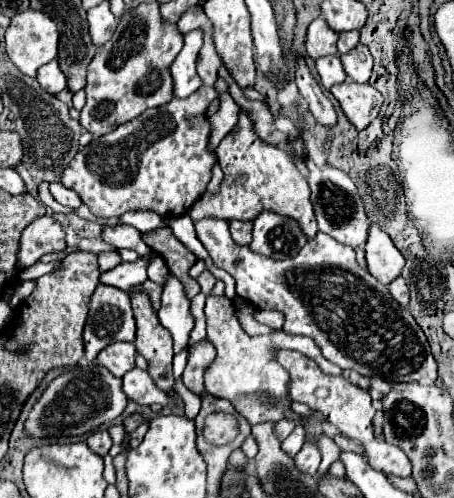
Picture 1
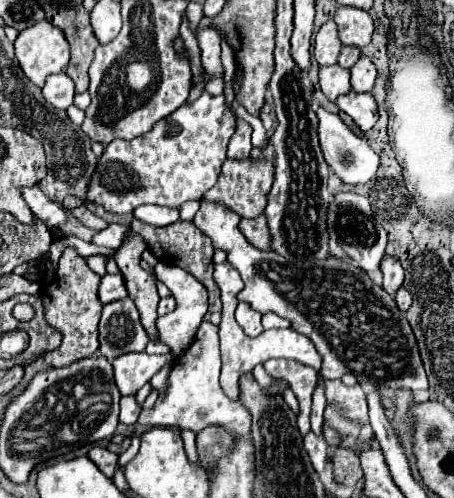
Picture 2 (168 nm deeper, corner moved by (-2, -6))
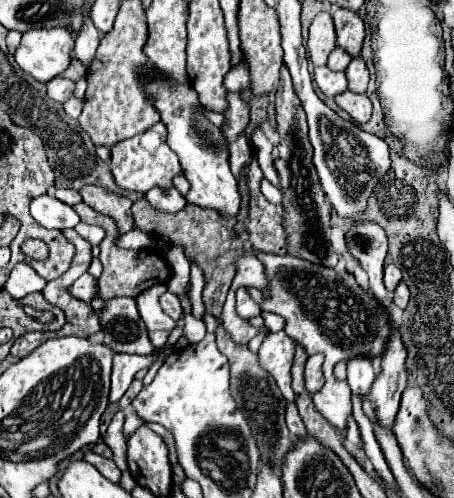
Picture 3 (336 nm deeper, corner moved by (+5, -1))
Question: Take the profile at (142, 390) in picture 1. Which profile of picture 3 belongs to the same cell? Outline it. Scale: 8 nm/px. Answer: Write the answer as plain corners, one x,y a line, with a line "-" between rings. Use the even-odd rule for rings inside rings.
118,411
112,417
112,423
104,435
104,443
114,451
114,463
122,469
128,471
126,465
126,443
124,443
124,435
122,435
122,425
124,425
124,411

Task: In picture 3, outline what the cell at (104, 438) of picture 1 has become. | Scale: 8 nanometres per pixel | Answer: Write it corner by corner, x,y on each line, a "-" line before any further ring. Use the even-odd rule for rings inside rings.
86,451
84,453
84,459
90,463
90,465
94,465
106,479
110,479
110,481
118,481
120,479
120,469
116,467
116,463
112,461
112,459
106,459
106,457
102,457
102,455
96,455
94,451

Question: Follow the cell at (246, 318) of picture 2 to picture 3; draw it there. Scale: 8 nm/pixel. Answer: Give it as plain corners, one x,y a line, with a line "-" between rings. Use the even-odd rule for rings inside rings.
240,287
238,295
236,295
236,313
240,313
240,317
244,321
250,321
252,317
260,315
260,309
256,309
256,303
252,299
248,299
248,293
244,287

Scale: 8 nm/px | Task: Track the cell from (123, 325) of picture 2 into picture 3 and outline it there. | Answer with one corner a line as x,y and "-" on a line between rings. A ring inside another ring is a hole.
114,297
104,301
98,315
104,331
104,345
112,351
138,355
148,355
154,351
132,297

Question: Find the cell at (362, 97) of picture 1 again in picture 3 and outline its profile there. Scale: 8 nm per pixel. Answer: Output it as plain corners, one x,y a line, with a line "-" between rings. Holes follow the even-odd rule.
344,91
340,95
336,95
334,99
356,123
366,123
372,115
372,103
366,95
358,95
352,91

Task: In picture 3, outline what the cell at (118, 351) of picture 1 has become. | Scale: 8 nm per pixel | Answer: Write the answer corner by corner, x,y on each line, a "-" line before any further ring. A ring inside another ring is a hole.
164,345
162,349
150,353
148,357
142,355
128,355
128,353
116,353
114,355
114,363
112,363
112,389
110,389
110,401
118,401
126,389
130,387
134,375
140,369
148,369
152,367
158,359
164,361
172,351
176,349
176,345

